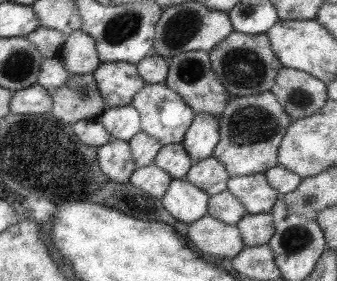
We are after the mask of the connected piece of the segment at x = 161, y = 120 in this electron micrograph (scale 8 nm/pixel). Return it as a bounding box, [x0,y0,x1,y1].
[130,83,195,146]

